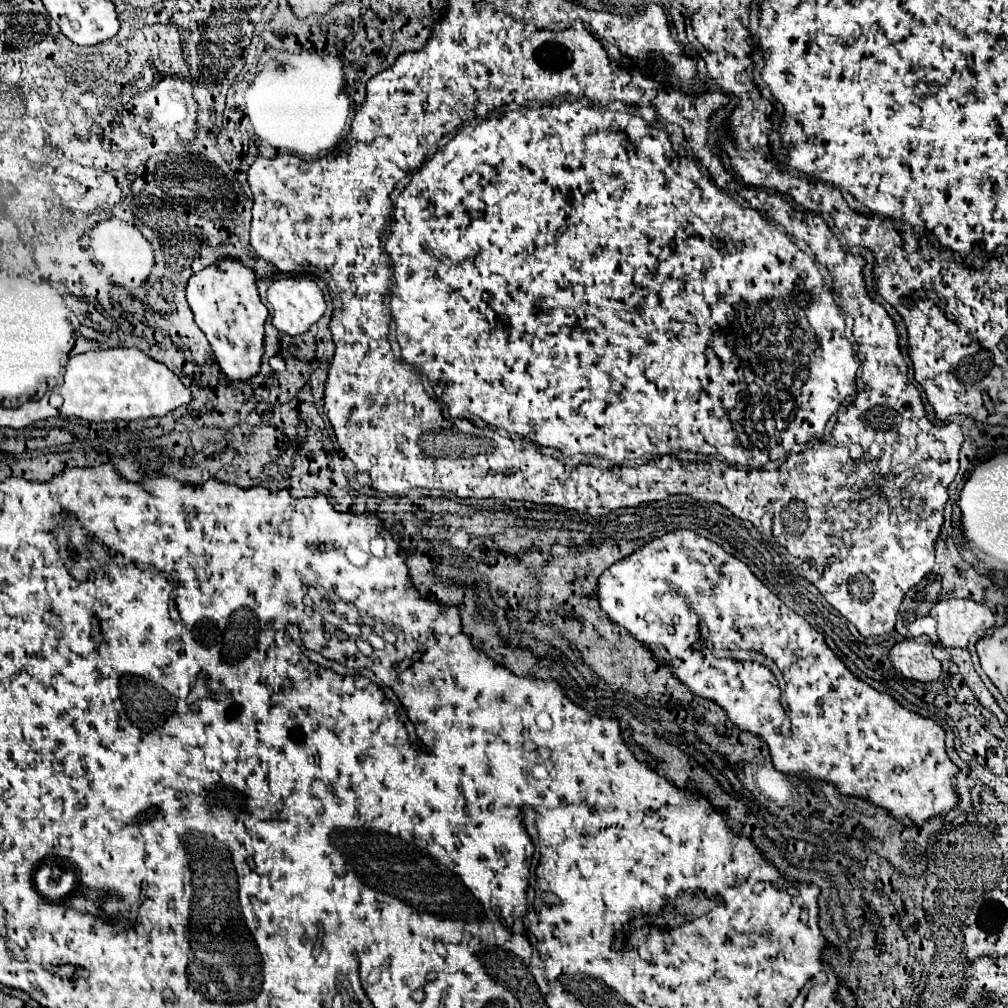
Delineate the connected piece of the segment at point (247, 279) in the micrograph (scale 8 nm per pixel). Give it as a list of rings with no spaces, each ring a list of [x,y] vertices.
[[[224,256],[220,262],[196,272],[186,286],[186,300],[194,312],[198,328],[206,334],[222,372],[230,380],[248,380],[258,374],[262,358],[266,306],[260,302],[256,288],[256,272],[238,258]]]

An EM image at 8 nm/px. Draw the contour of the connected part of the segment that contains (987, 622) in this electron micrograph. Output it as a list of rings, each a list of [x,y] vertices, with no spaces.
[[[974,600],[936,602],[930,616],[938,622],[938,638],[944,648],[966,648],[972,634],[994,628],[994,614]]]

